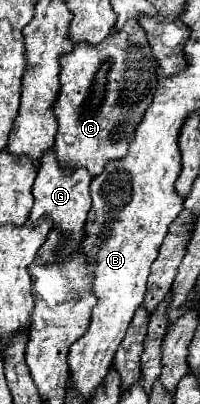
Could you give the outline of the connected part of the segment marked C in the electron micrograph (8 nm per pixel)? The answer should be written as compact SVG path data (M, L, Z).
M136 19L126 21L126 29L112 31L102 43L76 43L74 49L60 57L60 91L54 103L58 133L54 153L60 169L88 169L92 177L116 159L126 157L130 141L158 85L158 65L152 55L146 31Z

